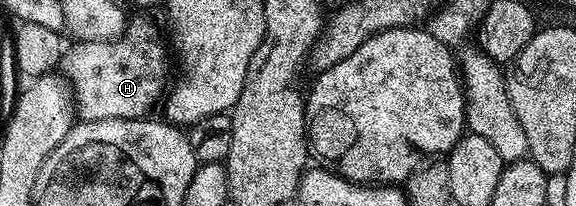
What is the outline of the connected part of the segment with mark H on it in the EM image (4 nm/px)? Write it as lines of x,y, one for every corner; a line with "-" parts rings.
135,18
132,22
130,19
123,33
107,42
76,41
71,45
66,47
61,71
73,99
74,113
82,121
146,119
158,102
160,105
169,86
167,50
153,19

